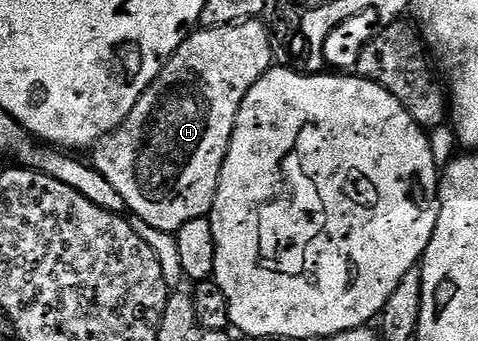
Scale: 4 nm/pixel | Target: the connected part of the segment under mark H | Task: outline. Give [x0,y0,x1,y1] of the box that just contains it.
[90,18,274,233]

